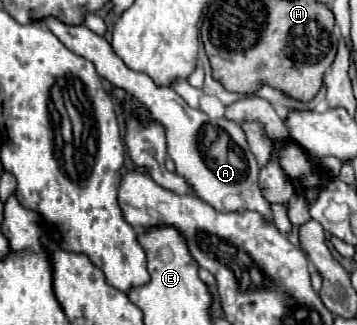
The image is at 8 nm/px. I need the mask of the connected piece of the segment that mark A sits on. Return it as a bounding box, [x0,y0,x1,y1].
[42,17,274,223]

